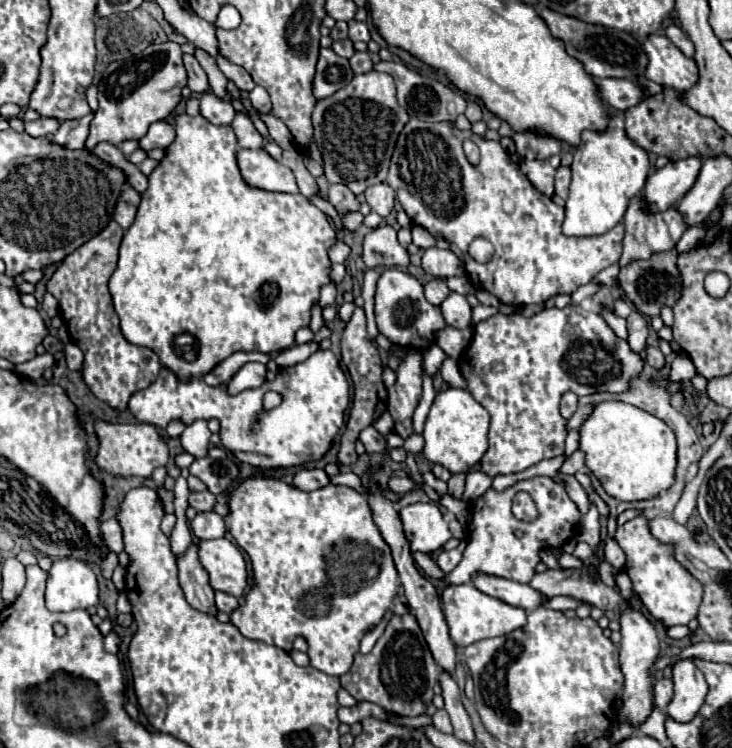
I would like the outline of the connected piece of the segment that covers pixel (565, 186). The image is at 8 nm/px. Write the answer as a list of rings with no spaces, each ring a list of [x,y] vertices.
[[[557,168],[557,176],[555,176],[555,194],[561,198],[567,198],[569,192],[569,184],[571,184],[571,170],[569,168]]]

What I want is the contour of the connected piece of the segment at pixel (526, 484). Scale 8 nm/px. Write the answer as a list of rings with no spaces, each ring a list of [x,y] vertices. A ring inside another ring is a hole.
[[[547,476],[515,482],[503,492],[489,488],[483,496],[471,502],[471,522],[467,524],[467,546],[463,550],[463,560],[453,572],[447,574],[447,580],[451,584],[469,584],[477,574],[489,574],[515,582],[529,582],[535,574],[535,566],[541,560],[539,552],[559,550],[563,544],[575,538],[579,532],[579,520],[581,514],[575,502],[567,496],[565,486]],[[521,490],[525,490],[537,504],[543,504],[543,520],[537,518],[533,522],[523,522],[513,516],[511,502],[513,496]],[[515,530],[523,530],[525,536],[517,538]]]

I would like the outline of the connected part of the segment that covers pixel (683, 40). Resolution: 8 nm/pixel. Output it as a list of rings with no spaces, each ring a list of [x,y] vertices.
[[[669,24],[669,26],[665,28],[665,34],[667,34],[667,38],[669,38],[683,54],[687,54],[687,56],[693,56],[693,54],[695,54],[693,42],[687,38],[687,34],[685,34],[677,24]]]

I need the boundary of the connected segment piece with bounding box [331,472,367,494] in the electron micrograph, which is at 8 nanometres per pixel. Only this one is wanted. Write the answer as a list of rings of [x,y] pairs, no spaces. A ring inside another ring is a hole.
[[[341,472],[341,474],[333,476],[331,482],[333,482],[333,484],[343,484],[343,486],[351,486],[351,488],[355,488],[355,490],[361,492],[361,494],[367,492],[367,488],[361,484],[361,480],[359,480],[353,472]]]

